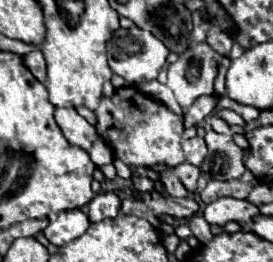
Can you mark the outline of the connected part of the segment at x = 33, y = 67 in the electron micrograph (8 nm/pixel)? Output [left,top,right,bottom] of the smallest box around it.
[24,48,46,84]

